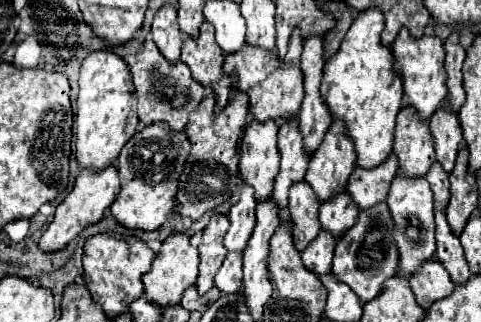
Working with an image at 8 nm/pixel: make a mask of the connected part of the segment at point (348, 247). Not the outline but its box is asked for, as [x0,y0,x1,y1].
[332,200,400,302]

